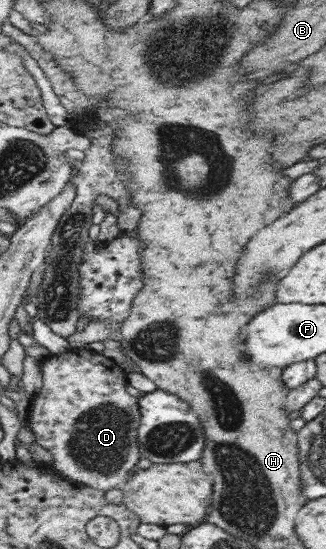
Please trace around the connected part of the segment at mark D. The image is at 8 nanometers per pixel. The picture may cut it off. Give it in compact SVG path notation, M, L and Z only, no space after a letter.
M69 348L65 353L51 356L46 362L43 362L43 386L40 393L35 396L33 407L31 408L30 429L35 433L35 441L53 455L52 467L72 481L80 482L104 492L109 489L122 489L125 483L133 477L134 471L137 470L136 465L140 463L140 458L142 456L141 442L140 439L138 439L138 429L141 427L142 419L141 402L140 398L134 397L134 395L128 393L128 389L126 389L126 387L128 387L128 377L126 374L127 372L123 365L118 364L112 358L105 357L102 353L88 351L84 348Z

